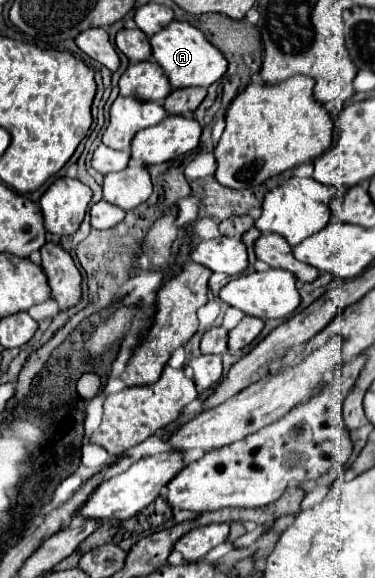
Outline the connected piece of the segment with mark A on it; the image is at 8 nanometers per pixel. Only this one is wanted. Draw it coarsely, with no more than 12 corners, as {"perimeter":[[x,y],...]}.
{"perimeter":[[173,20],[151,36],[173,88],[209,88],[227,60],[201,30]]}

